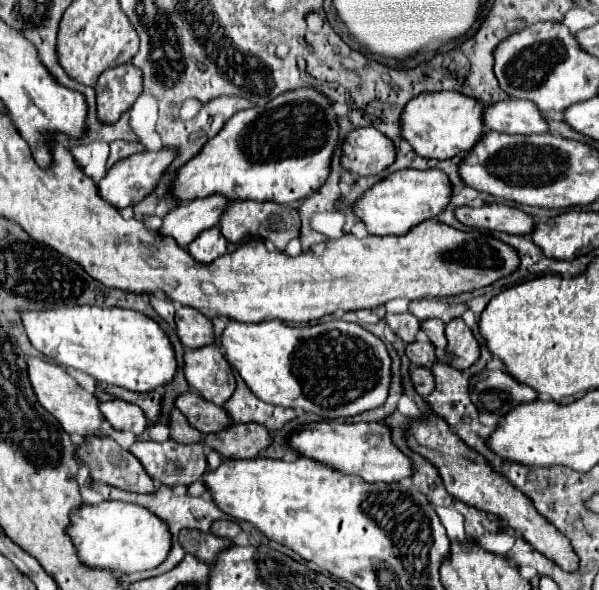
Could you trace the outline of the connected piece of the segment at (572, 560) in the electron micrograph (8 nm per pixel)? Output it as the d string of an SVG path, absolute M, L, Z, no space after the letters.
M432 415L428 421L414 421L406 433L406 439L408 439L410 449L414 449L416 453L424 455L428 461L438 465L444 485L452 497L458 497L460 501L474 505L486 513L498 515L498 519L502 523L506 523L514 531L520 531L522 539L528 545L532 545L544 557L552 559L558 567L562 567L568 573L578 571L580 559L578 559L576 551L572 549L568 537L564 537L556 527L552 527L550 521L546 521L538 513L534 503L528 501L528 497L518 487L514 487L506 477L496 473L492 469L492 465L478 451L470 449L464 441L460 441L460 437L450 431L450 427L446 425L446 421L442 417Z

